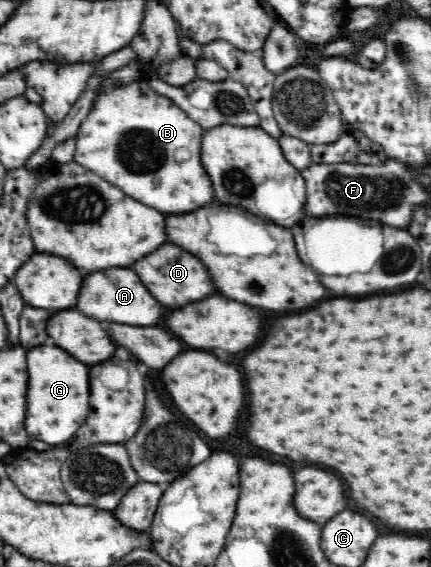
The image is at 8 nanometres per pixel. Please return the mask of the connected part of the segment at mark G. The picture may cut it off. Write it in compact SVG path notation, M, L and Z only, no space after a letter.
M52 344L38 346L28 352L28 374L30 374L26 396L28 437L55 446L69 441L86 422L88 416L88 396L90 396L88 368Z

